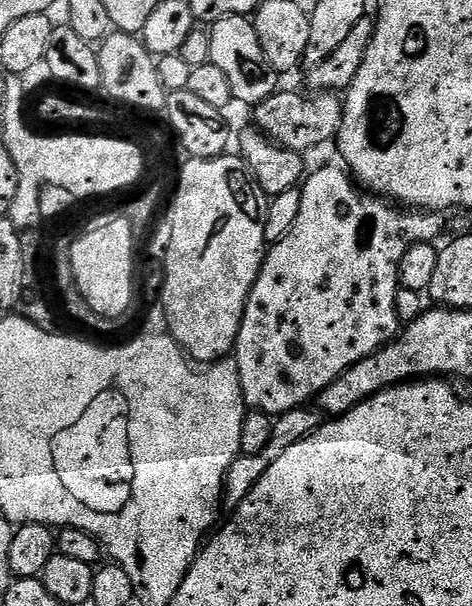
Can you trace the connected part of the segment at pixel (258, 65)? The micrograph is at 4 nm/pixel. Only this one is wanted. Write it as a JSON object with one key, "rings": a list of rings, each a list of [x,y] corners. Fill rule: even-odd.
{"rings":[[[226,16],[210,25],[211,63],[216,64],[229,78],[229,87],[233,90],[236,101],[241,105],[258,106],[275,95],[280,87],[280,73],[273,70],[265,50],[261,50],[261,38],[257,38],[254,23],[246,16]]]}

